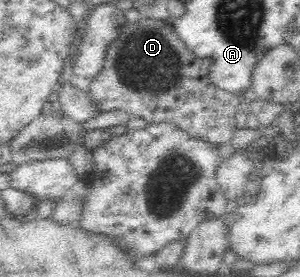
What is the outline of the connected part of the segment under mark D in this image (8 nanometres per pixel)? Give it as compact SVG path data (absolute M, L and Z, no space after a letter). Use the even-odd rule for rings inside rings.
M140 18L126 27L114 47L110 47L106 63L89 86L88 97L97 101L100 111L124 109L131 117L140 117L150 123L168 120L179 125L192 137L205 139L215 145L230 141L230 135L241 123L237 111L239 98L217 89L209 81L209 67L212 61L195 57L180 41L165 20Z

